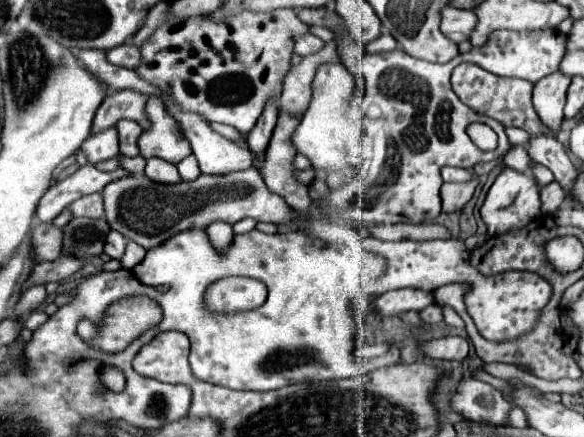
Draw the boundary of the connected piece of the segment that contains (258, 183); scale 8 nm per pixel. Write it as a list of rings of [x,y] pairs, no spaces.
[[[255,167],[227,175],[201,173],[195,181],[179,181],[173,185],[153,183],[145,175],[127,175],[111,181],[103,189],[103,199],[109,227],[139,243],[147,251],[181,231],[207,229],[213,221],[225,221],[233,225],[245,217],[251,217],[255,221],[269,223],[297,223],[289,205],[267,189],[261,173]]]

